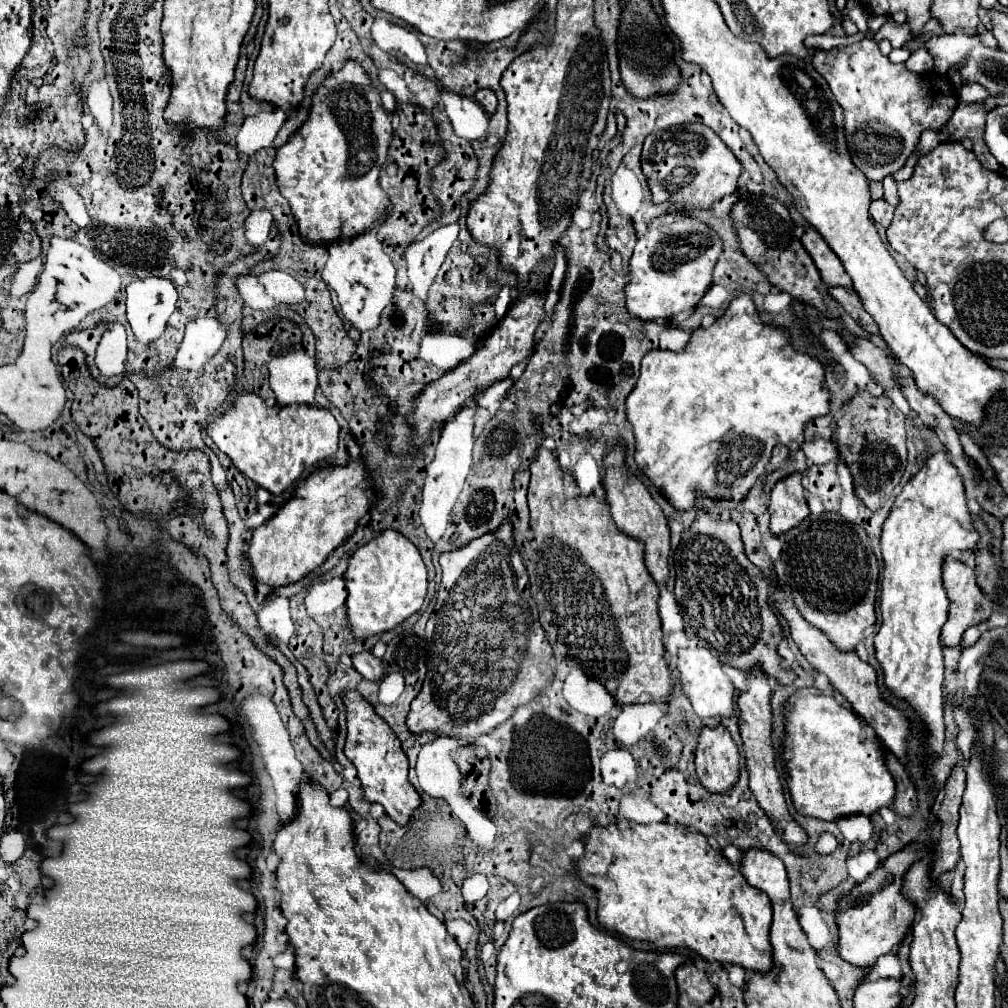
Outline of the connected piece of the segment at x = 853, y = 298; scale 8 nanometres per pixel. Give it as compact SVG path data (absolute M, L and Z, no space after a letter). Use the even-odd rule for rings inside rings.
M830 286L830 296L844 308L844 312L848 312L866 332L878 336L878 328L876 322L872 320L872 316L862 308L862 300L858 298L858 294L854 290L846 290L842 286Z

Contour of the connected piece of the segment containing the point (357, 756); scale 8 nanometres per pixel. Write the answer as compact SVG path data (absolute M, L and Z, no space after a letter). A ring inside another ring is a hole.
M350 690L344 692L342 698L346 702L346 720L348 720L344 754L358 770L358 780L362 784L364 796L370 802L382 804L386 814L396 824L406 826L412 814L420 808L422 798L408 780L408 758L400 748L400 740L396 738L392 728L374 712L372 704L360 696L360 692Z

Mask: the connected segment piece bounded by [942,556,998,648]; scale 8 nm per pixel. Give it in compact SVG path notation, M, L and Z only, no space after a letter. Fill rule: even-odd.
M946 558L944 568L942 568L944 576L944 588L948 592L950 598L950 612L948 612L948 622L942 626L942 644L948 648L954 648L960 644L960 638L964 634L966 628L970 628L976 622L984 622L990 618L990 614L994 610L998 610L998 604L994 604L986 594L982 594L982 590L976 584L976 574L972 568L968 568L966 564L962 564L960 560L954 558Z

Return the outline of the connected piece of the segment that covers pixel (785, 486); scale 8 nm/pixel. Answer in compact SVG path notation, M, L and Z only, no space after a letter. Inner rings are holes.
M792 474L780 482L774 484L770 492L770 532L774 536L780 536L788 530L792 530L796 524L800 524L808 514L808 504L804 498L804 488L802 488L802 476Z

